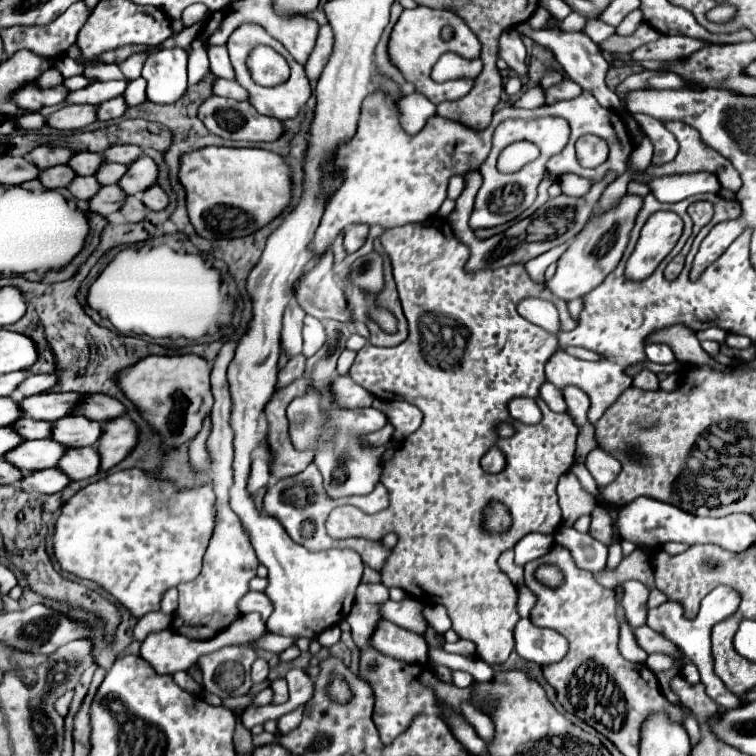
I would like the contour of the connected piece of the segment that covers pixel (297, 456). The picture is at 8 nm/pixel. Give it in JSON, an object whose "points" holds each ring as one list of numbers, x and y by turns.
{"points":[[299,378,291,382,287,388,281,388,279,392,273,394,271,402,265,406,265,416,269,422,269,432,267,432,267,442,275,454,275,462,271,466,271,472,277,478,287,478,303,472,313,460,313,452,297,452,289,440,287,434,287,418,285,418,285,408,287,404,295,398,307,392,309,378]]}

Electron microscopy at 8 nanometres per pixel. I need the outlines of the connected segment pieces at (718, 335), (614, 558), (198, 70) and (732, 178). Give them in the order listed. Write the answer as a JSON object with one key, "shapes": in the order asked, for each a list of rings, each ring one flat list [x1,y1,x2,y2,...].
{"shapes":[[[707,328,707,330,699,330,699,332,697,332,697,338,699,338,699,340,717,340,719,344,725,344,727,334,729,334,729,332,721,330,721,328]],[[619,542,611,544,611,546,609,546,609,562,607,562,607,566,609,566,611,570,615,570,615,568,619,566,621,558,623,558,623,554,621,554,621,544,619,544]],[[195,38,191,42,193,46,193,52,191,52,191,58,189,58,189,72,187,72,187,88,189,86,195,86,207,72,209,72,209,58,205,54,205,50,201,50,201,42]],[[665,122,665,128,673,132,679,142,679,154,673,162,667,164,651,164,647,174,652,176,665,176,665,174,693,174,693,172,711,172,719,178,721,186,729,186,737,192,741,188,741,178,733,164,723,158,717,150,705,146,697,130,683,122]]]}

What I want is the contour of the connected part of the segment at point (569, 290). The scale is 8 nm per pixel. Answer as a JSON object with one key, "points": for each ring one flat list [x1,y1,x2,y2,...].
{"points":[[627,194,619,202,617,208,589,220,589,224,579,232,579,236,575,236,575,240,567,248,567,252,559,258,555,276,551,280,547,280,549,290,557,298,561,298,565,302,581,298,587,292,591,292,593,288,597,288,605,280,605,276,615,270,615,266,619,264,619,260,623,256,623,250,625,250,625,246,629,242,629,232,631,232,631,228,635,224,637,212,641,210,641,204,643,204,641,196]]}

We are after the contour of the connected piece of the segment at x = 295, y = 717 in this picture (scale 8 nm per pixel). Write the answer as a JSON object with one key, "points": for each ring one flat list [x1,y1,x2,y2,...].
{"points":[[299,706,297,710,281,716,281,718,279,718,279,732,281,732,281,734,287,734,287,732,295,730,295,728,301,724,303,712,305,712,305,706]]}

